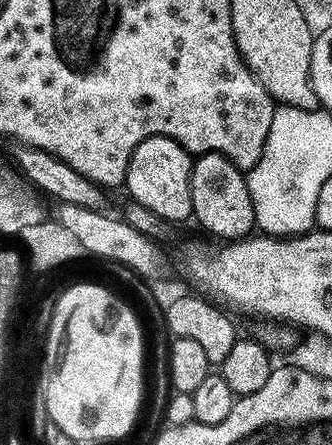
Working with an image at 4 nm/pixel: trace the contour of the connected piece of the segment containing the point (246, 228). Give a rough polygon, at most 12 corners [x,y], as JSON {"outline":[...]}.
{"outline":[[220,152],[193,159],[194,220],[221,241],[256,228],[245,173]]}

